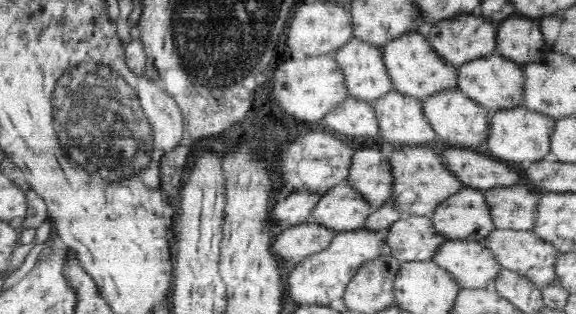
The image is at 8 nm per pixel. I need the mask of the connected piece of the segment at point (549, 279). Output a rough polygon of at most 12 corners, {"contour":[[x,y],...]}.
{"contour":[[493,229],[481,243],[538,287],[557,282],[559,252],[532,230]]}

